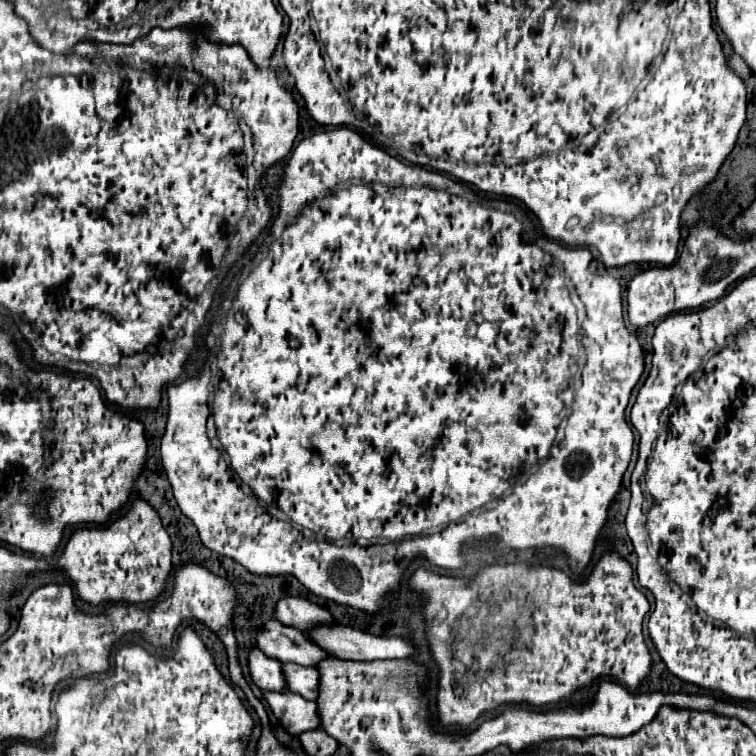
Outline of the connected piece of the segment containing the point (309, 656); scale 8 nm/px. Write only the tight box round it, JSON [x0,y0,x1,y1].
[257,619,329,667]

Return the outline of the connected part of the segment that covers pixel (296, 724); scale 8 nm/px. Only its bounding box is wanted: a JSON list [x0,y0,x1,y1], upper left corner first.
[263,693,321,735]

